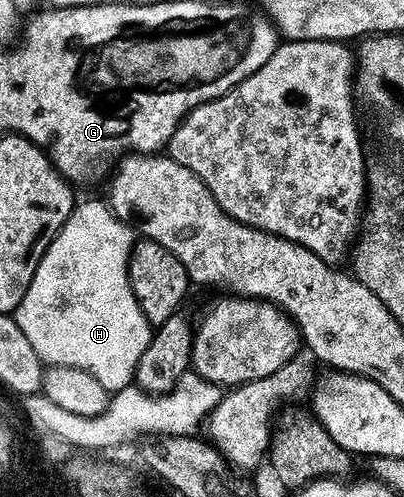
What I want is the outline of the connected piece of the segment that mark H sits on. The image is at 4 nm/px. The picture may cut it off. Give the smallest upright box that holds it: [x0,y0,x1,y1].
[16,200,151,391]

